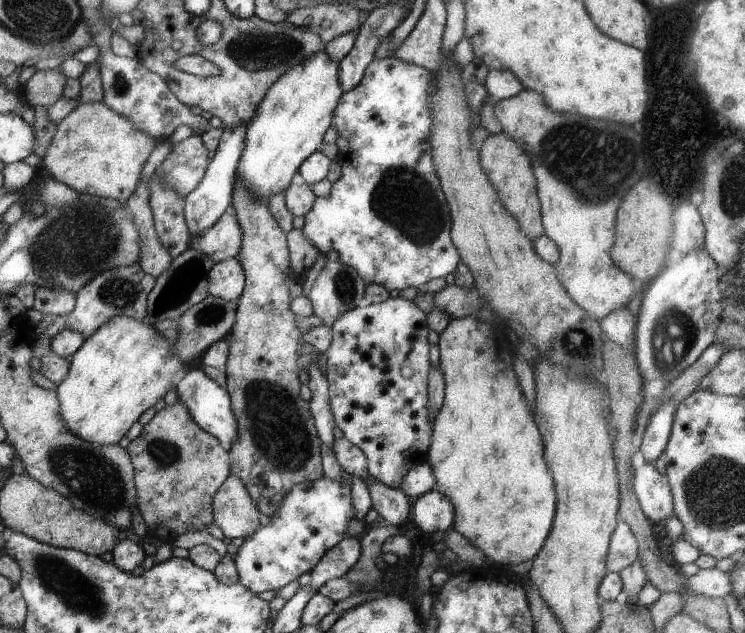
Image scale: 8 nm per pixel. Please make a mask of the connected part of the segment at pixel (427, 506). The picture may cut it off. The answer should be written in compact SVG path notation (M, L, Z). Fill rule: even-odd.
M433 489L410 504L410 514L414 528L420 533L444 532L452 526L450 501Z

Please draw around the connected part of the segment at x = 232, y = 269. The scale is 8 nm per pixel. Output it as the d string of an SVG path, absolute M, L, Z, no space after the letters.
M234 257L213 263L206 280L208 295L226 302L238 300L244 288L244 275Z

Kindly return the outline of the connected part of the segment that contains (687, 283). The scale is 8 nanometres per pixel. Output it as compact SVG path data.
M701 248L692 249L674 264L665 265L662 272L651 281L639 306L635 339L631 348L644 382L654 379L660 379L664 383L671 381L713 343L715 330L722 320L720 317L722 297L718 288L720 276L715 262Z

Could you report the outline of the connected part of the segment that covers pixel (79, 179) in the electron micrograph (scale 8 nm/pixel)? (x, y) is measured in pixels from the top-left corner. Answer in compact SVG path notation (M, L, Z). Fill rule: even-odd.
M79 102L56 125L41 162L45 174L79 195L125 202L140 182L143 164L156 142L135 131L123 116L107 109L103 102Z

